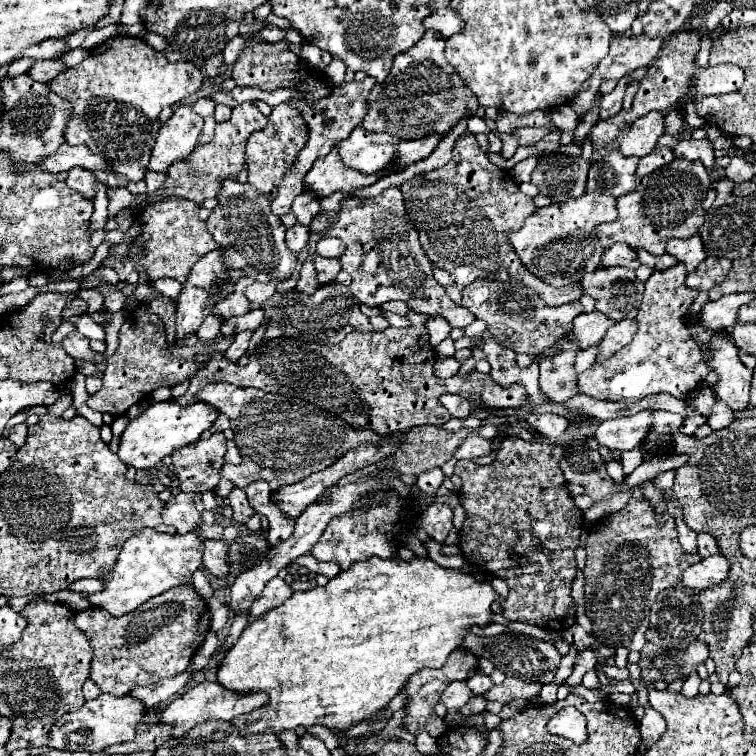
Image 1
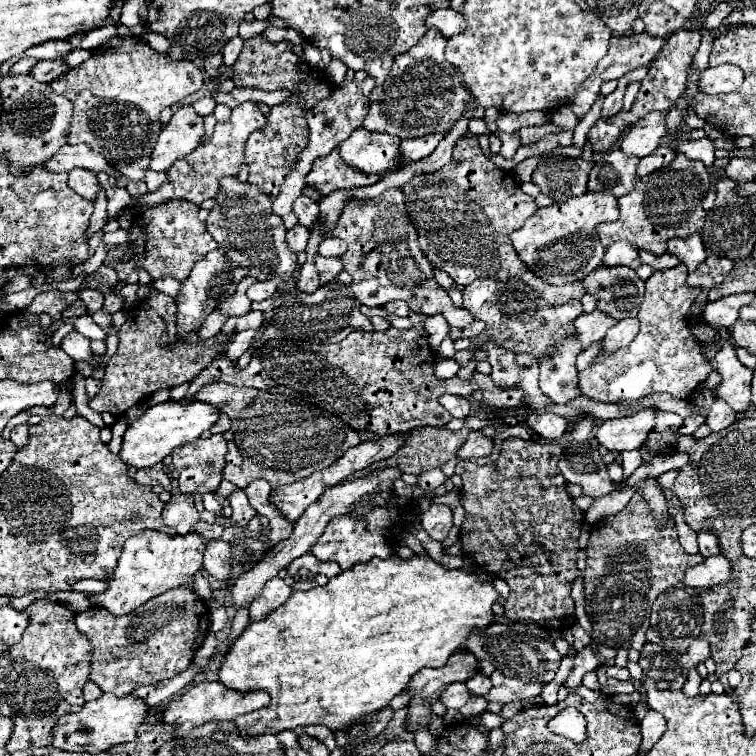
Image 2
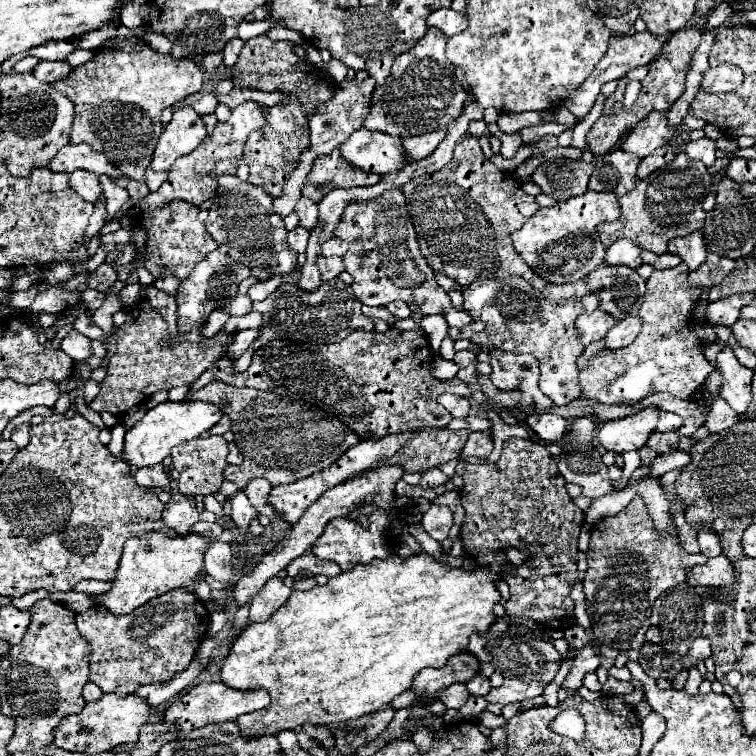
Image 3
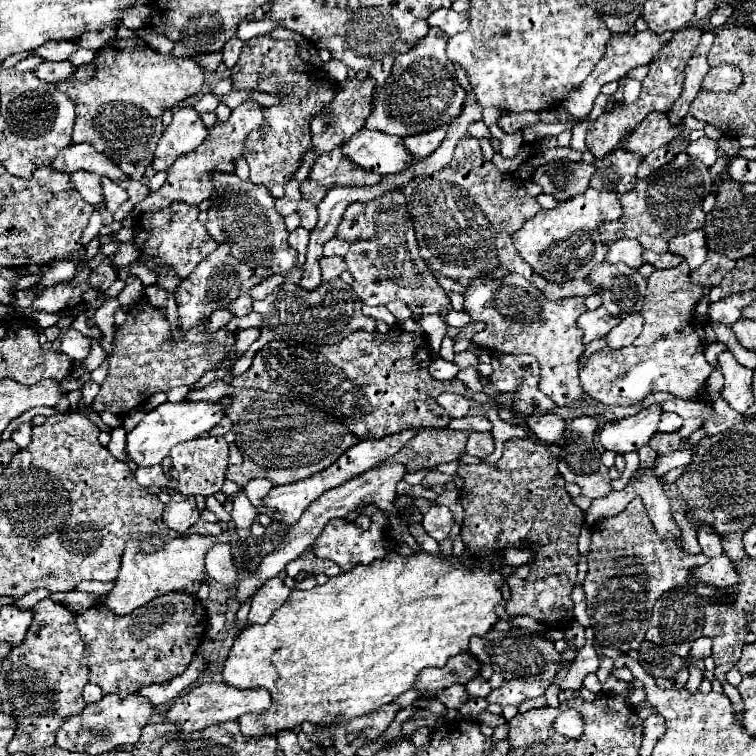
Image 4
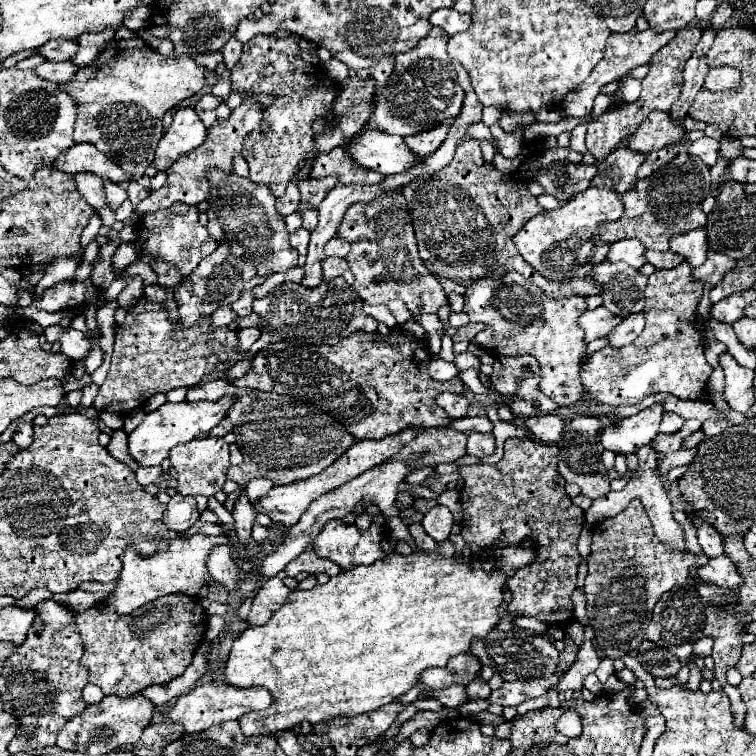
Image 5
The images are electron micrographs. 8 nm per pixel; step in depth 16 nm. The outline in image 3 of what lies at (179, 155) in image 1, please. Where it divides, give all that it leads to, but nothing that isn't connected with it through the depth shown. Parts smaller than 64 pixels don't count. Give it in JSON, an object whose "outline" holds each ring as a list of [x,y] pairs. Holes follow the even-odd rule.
{"outline":[[[182,106],[174,112],[170,124],[164,126],[154,148],[150,168],[156,172],[166,172],[174,164],[174,160],[198,148],[204,136],[206,130],[202,118],[194,112],[192,106]]]}

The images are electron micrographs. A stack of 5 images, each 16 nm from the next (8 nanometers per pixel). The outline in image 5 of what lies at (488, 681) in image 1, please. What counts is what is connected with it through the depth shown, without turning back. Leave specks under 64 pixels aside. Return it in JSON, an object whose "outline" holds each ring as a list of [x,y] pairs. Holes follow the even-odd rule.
{"outline":[[[480,676],[476,680],[472,680],[472,684],[466,686],[466,694],[468,698],[486,698],[492,692],[492,688],[488,686],[486,680],[482,680]]]}

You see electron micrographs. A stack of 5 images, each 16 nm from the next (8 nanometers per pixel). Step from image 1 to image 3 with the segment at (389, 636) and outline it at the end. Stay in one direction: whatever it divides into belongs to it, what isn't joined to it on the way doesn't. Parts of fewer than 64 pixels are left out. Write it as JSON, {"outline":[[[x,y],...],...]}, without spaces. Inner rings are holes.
{"outline":[[[390,554],[386,560],[372,560],[368,564],[356,564],[352,570],[346,570],[334,578],[328,580],[326,586],[316,586],[308,592],[298,592],[294,590],[290,594],[290,598],[286,600],[286,604],[282,604],[274,614],[270,614],[270,618],[266,622],[254,622],[254,624],[248,624],[242,634],[234,640],[226,660],[224,660],[224,666],[220,670],[220,678],[226,686],[230,688],[236,688],[236,690],[266,690],[270,696],[272,696],[272,704],[274,708],[264,708],[264,710],[256,710],[252,714],[244,714],[236,720],[240,732],[244,736],[256,736],[256,734],[278,734],[284,730],[284,720],[282,718],[276,718],[274,712],[284,706],[284,708],[292,708],[292,716],[294,716],[294,728],[296,726],[304,726],[304,724],[322,724],[322,726],[328,726],[328,728],[340,728],[344,726],[346,722],[354,720],[354,718],[360,718],[360,716],[366,716],[366,714],[372,714],[376,710],[380,710],[382,706],[390,704],[390,700],[398,694],[402,694],[404,690],[410,688],[410,682],[412,678],[426,666],[432,666],[432,668],[442,668],[448,660],[448,656],[456,654],[456,652],[462,652],[466,650],[466,644],[468,644],[468,636],[472,632],[478,632],[478,634],[484,634],[494,622],[496,622],[496,616],[492,612],[492,606],[500,600],[500,592],[496,592],[494,588],[494,580],[498,580],[500,576],[490,572],[488,568],[482,568],[482,570],[474,570],[474,572],[468,572],[468,570],[462,570],[462,568],[450,568],[450,566],[444,566],[442,562],[434,560],[432,556],[428,554],[414,554],[406,560],[402,560],[398,554]]]}

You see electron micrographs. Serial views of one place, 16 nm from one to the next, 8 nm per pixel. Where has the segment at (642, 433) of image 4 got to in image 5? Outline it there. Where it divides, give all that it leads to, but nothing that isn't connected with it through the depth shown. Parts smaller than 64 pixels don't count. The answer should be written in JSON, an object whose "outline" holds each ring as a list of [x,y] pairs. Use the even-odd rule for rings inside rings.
{"outline":[[[652,404],[636,416],[628,416],[620,422],[604,426],[600,430],[600,444],[616,454],[636,452],[644,444],[650,444],[658,434],[662,412],[662,404]]]}

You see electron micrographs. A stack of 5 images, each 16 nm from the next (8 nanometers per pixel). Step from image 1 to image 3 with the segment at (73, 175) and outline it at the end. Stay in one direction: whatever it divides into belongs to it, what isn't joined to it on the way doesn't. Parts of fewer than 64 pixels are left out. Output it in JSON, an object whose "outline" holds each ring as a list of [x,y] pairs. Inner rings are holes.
{"outline":[[[76,170],[76,172],[70,172],[70,184],[72,188],[88,202],[96,202],[102,188],[100,188],[100,182],[98,182],[98,174],[94,172],[84,172],[84,170]]]}

